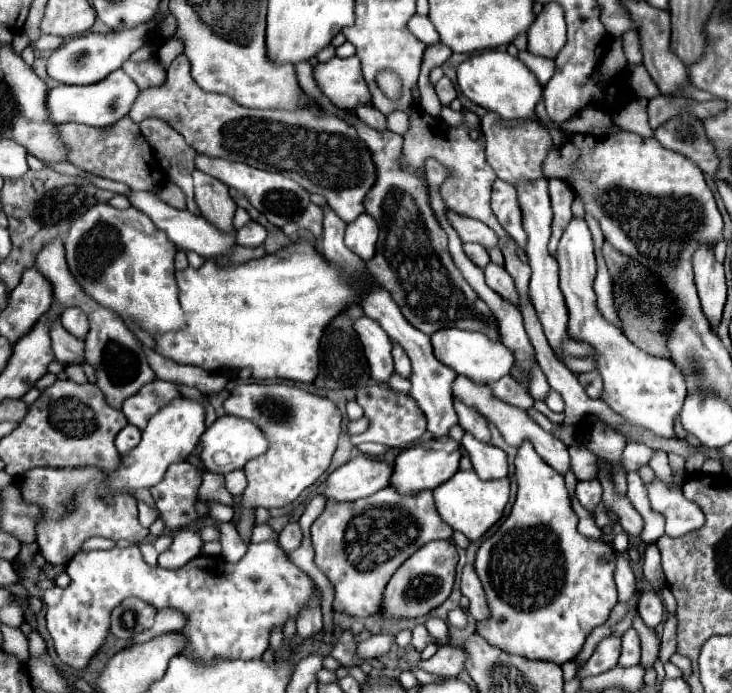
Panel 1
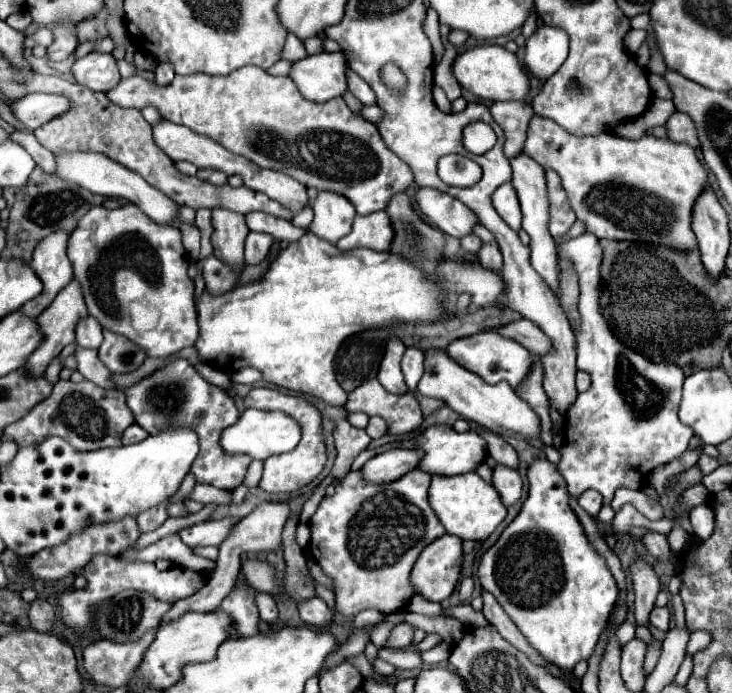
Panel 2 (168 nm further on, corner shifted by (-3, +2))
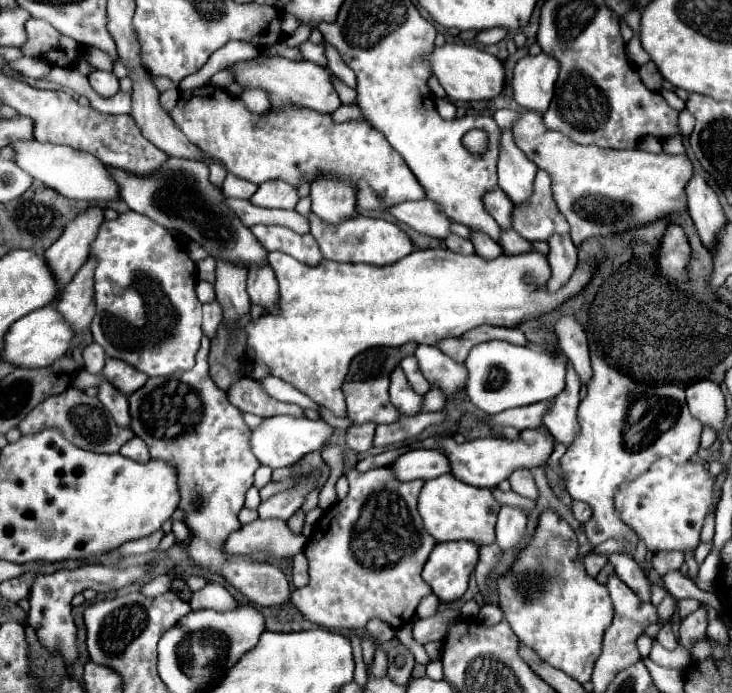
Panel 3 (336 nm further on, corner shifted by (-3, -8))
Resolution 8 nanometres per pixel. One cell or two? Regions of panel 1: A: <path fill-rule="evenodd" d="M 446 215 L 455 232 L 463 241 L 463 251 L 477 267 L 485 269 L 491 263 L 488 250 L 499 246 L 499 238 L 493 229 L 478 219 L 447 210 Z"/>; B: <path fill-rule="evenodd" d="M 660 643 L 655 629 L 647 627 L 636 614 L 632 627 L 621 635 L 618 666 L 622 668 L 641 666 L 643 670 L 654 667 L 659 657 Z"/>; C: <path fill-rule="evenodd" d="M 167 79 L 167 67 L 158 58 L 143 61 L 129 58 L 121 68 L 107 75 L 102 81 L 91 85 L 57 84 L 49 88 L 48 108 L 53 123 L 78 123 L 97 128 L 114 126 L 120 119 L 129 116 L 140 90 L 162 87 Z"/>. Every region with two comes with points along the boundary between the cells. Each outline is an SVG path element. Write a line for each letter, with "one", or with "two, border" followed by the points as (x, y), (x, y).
A: two, border (463, 243), (478, 242), (487, 250)
B: two, border (632, 626), (640, 641), (639, 665)
C: two, border (120, 68), (131, 78), (140, 89)

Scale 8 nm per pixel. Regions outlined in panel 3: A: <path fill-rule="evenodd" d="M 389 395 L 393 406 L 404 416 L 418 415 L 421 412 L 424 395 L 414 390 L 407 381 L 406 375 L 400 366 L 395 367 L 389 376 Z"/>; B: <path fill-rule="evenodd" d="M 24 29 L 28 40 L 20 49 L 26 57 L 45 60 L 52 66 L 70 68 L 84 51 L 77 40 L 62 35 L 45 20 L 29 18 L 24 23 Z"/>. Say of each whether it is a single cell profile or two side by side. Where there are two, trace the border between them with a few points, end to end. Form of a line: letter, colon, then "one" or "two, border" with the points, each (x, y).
A: one
B: one

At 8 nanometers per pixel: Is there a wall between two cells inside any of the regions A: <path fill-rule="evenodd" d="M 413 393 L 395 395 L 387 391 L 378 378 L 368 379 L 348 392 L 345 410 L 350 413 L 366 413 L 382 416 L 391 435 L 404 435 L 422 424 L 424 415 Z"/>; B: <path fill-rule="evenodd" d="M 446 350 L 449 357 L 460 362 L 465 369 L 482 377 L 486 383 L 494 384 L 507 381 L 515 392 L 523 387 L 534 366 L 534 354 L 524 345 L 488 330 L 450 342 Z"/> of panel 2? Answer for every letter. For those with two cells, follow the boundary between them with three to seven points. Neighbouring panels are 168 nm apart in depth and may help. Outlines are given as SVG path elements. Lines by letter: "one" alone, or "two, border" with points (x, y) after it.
A: one
B: one

